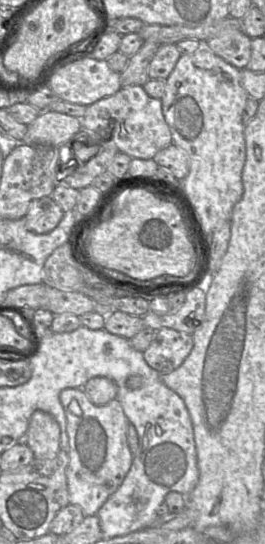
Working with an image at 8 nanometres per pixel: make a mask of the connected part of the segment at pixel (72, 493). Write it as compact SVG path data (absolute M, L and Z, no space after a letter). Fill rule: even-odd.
M67 388L59 395L67 419L69 464L66 469L70 504L82 508L85 517L96 515L128 474L133 454L130 451L128 421L119 400L103 406L93 404L83 388Z

